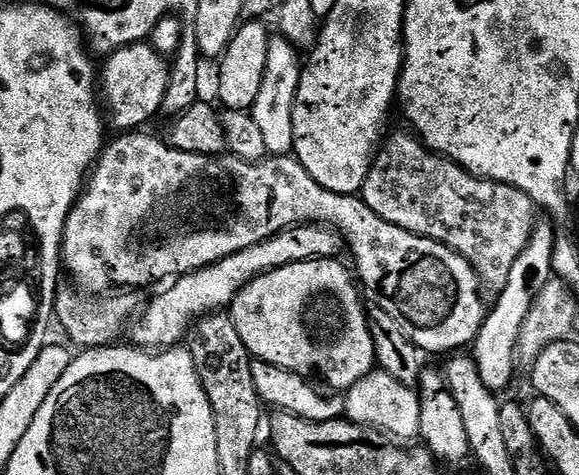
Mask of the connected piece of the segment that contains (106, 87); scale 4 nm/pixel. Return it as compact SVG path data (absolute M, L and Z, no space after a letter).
M149 43L126 45L122 49L113 50L109 57L106 70L100 73L100 89L104 94L109 120L110 117L114 120L118 131L141 130L145 121L163 112L162 104L169 87L171 66L167 58L158 54Z

